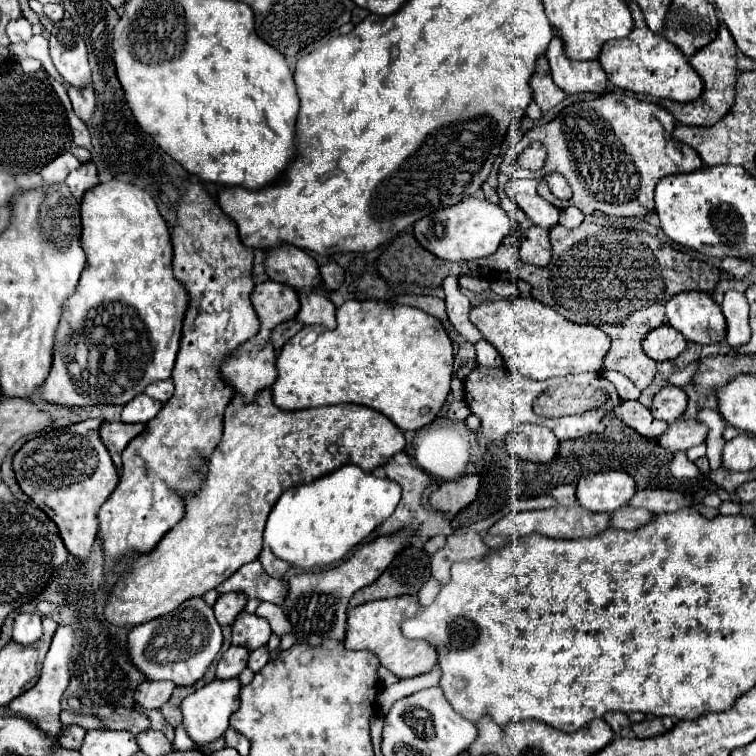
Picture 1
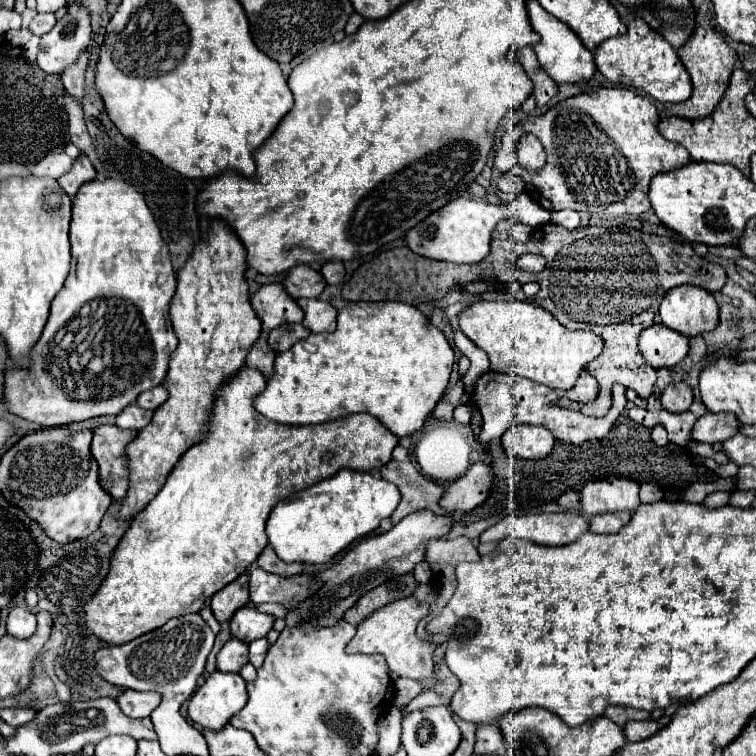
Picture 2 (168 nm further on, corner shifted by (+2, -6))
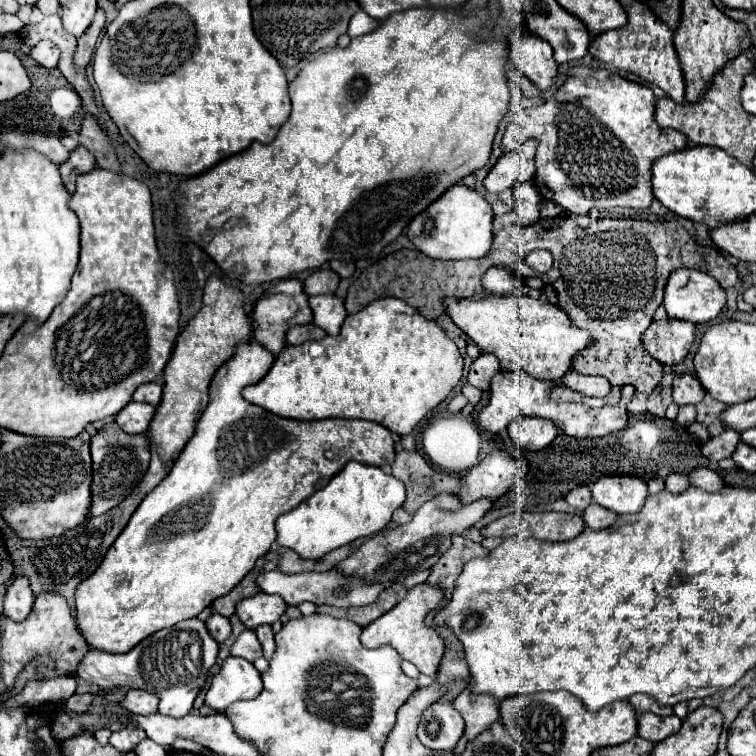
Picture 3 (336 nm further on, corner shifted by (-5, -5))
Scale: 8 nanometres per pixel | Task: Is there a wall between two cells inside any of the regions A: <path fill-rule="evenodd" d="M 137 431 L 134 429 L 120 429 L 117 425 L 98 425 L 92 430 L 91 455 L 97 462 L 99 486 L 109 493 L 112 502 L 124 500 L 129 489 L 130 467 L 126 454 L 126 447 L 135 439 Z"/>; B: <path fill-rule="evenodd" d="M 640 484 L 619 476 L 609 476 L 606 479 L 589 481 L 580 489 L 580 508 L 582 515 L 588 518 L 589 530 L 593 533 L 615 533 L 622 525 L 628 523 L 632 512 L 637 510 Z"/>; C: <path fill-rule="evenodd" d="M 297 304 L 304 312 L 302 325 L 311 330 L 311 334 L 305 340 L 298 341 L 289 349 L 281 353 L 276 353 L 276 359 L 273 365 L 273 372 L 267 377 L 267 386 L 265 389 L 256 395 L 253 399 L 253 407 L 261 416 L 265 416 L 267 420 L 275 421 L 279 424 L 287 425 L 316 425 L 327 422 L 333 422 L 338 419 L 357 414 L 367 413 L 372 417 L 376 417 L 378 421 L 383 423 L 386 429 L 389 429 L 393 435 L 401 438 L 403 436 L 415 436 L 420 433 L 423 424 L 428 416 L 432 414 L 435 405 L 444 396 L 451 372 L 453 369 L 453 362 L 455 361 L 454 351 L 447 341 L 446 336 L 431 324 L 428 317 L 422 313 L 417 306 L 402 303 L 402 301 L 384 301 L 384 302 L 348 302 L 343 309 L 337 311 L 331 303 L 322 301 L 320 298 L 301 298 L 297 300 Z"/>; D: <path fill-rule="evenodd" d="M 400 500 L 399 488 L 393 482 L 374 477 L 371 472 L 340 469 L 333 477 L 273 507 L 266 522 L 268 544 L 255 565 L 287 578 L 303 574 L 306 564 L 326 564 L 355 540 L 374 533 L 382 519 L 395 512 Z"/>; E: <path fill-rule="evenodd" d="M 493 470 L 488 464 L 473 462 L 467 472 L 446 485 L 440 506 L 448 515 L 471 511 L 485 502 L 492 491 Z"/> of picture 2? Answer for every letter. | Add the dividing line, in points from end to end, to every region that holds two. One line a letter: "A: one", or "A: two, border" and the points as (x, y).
A: one
B: two, border (631, 512), (619, 510), (612, 513), (593, 514), (587, 517)
C: two, border (338, 311), (333, 330), (330, 332), (311, 332)
D: two, border (267, 544), (286, 562), (295, 561), (305, 564)
E: one

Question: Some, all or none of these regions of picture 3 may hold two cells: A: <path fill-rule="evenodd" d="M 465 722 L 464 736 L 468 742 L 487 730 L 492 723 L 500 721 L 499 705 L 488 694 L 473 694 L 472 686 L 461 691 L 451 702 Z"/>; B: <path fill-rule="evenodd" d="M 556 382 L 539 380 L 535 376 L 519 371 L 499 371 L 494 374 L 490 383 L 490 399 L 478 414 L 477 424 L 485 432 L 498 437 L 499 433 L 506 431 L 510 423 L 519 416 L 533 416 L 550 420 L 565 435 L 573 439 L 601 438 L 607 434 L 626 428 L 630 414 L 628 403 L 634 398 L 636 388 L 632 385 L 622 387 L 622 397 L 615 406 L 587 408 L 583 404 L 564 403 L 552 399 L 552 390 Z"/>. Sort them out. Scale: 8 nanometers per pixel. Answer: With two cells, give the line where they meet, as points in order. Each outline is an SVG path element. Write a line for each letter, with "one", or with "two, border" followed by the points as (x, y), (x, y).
A: one
B: one

